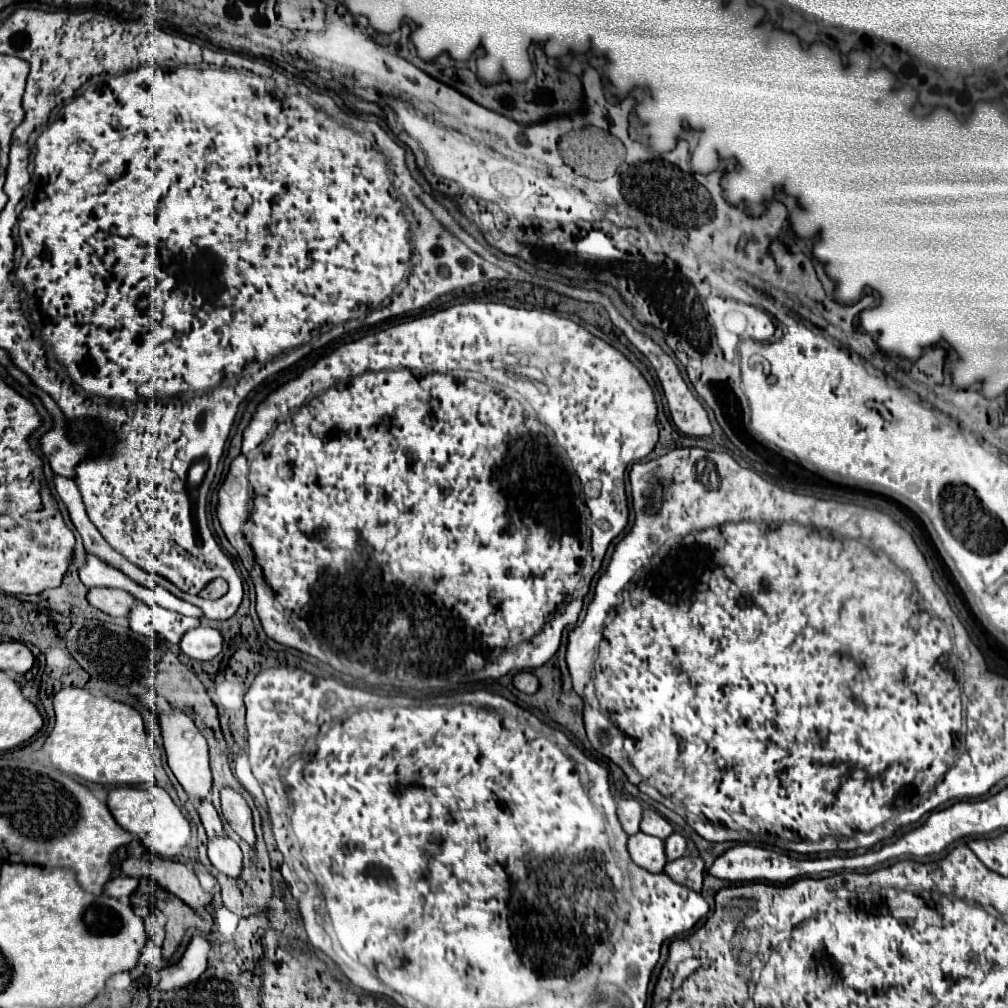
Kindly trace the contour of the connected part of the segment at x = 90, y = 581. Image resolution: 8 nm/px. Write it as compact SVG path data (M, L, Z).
M88 553L86 565L80 569L80 579L86 587L102 587L102 563Z

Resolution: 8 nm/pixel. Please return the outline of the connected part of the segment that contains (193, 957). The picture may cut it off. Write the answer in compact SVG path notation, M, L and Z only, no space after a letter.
M194 935L176 965L164 967L160 971L160 991L170 991L178 987L186 987L190 981L198 979L208 963L208 953L212 949L212 941L204 935Z

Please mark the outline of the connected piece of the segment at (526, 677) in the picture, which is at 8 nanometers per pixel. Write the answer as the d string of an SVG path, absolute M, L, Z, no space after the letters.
M528 671L516 673L514 679L512 679L512 683L514 683L514 687L516 687L518 691L528 693L528 695L532 695L532 693L538 691L538 679L536 679L532 673L528 673Z

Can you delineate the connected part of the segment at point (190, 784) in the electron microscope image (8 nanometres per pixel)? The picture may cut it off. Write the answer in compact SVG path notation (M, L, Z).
M176 707L160 709L158 719L160 719L162 737L164 737L164 749L166 749L168 767L172 769L174 777L178 779L178 783L184 787L186 795L194 803L198 803L202 799L210 799L212 771L210 771L210 761L208 761L208 743L206 743L204 735L198 731L194 721L184 711L180 711Z

